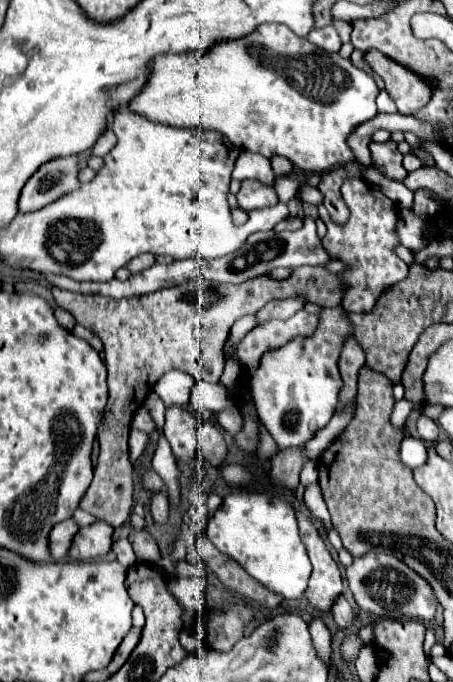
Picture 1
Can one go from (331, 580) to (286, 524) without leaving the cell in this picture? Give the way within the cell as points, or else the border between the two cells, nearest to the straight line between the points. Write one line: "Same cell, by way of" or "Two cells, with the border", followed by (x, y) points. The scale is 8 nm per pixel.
Two cells, with the border (294, 507), (299, 526), (299, 535), (306, 547), (307, 555), (313, 568), (303, 598)

